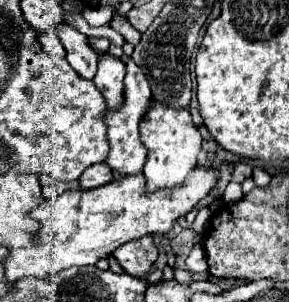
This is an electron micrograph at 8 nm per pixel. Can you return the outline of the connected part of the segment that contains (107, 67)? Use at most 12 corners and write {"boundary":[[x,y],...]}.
{"boundary":[[99,52],[93,82],[107,108],[123,100],[125,64],[109,52]]}

